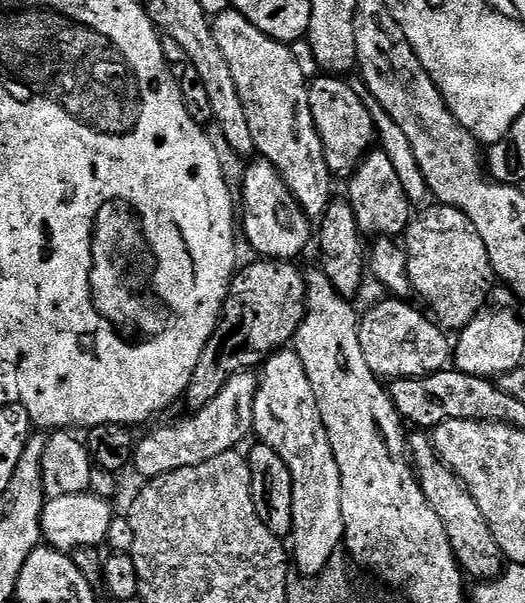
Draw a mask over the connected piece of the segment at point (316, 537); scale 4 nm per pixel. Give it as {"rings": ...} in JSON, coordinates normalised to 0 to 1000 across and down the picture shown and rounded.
{"rings":[[[528,580],[501,599],[491,617],[488,658],[484,660],[484,693],[480,708],[493,735],[530,746],[537,766],[556,788],[556,886],[552,891],[552,922],[573,942],[581,957],[592,959],[608,952],[629,932],[629,925],[650,907],[655,892],[651,866],[651,799],[644,786],[644,766],[636,760],[636,746],[629,740],[629,726],[621,720],[621,706],[613,700],[613,687],[602,672],[598,647],[590,640],[590,627],[583,627],[583,614],[575,607],[575,594],[560,580]]]}

